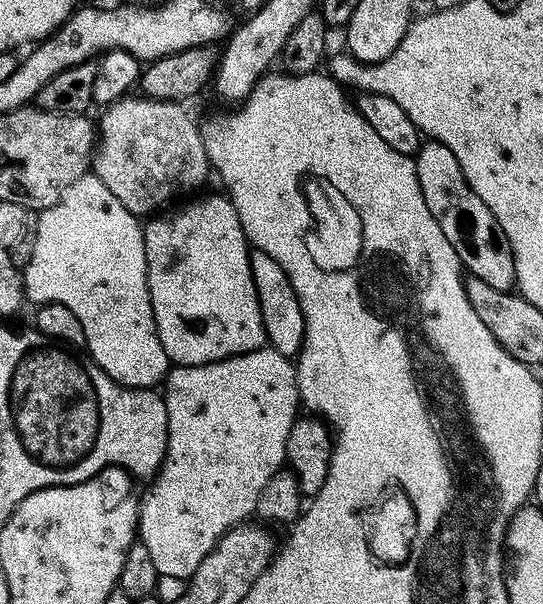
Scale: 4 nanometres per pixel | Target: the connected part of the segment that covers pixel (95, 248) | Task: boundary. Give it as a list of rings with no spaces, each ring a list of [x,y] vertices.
[[[94,175],[82,178],[54,207],[39,214],[38,235],[31,246],[32,262],[23,270],[24,292],[33,306],[61,305],[78,315],[84,328],[84,345],[92,352],[91,360],[110,379],[127,389],[151,389],[165,384],[170,362],[162,347],[150,299],[146,263],[145,226],[141,218],[126,211],[124,204]]]

